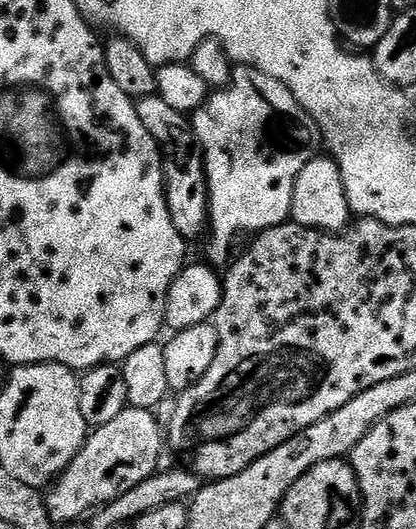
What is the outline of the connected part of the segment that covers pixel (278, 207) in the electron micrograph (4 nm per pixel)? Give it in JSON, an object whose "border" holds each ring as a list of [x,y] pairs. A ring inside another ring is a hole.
{"border":[[[238,65],[228,84],[223,89],[213,90],[207,96],[206,104],[192,114],[192,124],[206,158],[210,200],[208,229],[211,236],[208,261],[214,267],[225,266],[231,260],[230,248],[241,233],[257,235],[263,229],[290,221],[292,187],[296,183],[296,175],[300,175],[316,155],[314,144],[318,137],[320,141],[320,130],[284,83],[272,79],[272,75],[264,75],[264,71],[256,71],[251,65]]]}

